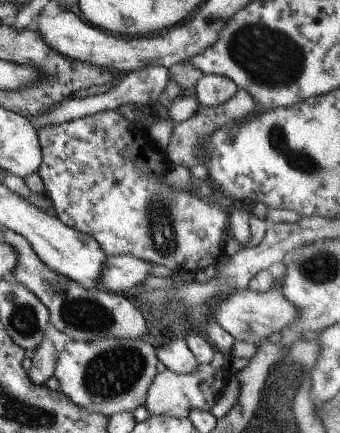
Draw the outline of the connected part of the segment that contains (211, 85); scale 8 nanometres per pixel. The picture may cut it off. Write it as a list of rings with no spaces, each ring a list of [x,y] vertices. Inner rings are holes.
[[[203,74],[196,81],[194,96],[200,106],[215,107],[226,102],[237,89],[237,86],[229,78],[217,74]]]

